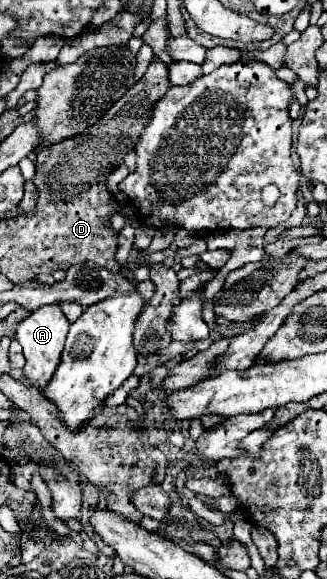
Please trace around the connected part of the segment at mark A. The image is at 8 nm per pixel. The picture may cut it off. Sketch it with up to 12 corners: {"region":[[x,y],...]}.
{"region":[[46,304],[18,324],[24,374],[44,388],[60,364],[68,318]]}

